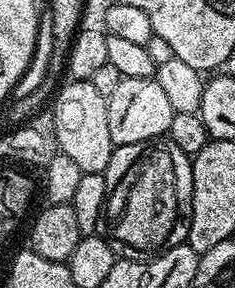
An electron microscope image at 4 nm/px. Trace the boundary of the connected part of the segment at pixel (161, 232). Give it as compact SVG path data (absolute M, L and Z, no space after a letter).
M167 137L160 139L148 139L147 141L139 141L135 145L123 145L122 147L114 147L111 153L111 161L105 166L104 172L105 182L110 184L109 193L105 197L104 218L109 219L109 231L107 230L109 244L113 247L113 252L117 254L118 259L144 259L155 255L162 255L164 251L170 251L172 247L177 247L180 243L186 242L189 237L189 218L191 217L191 209L193 208L193 164L190 156L183 153L183 149L179 149L179 145L175 145Z

